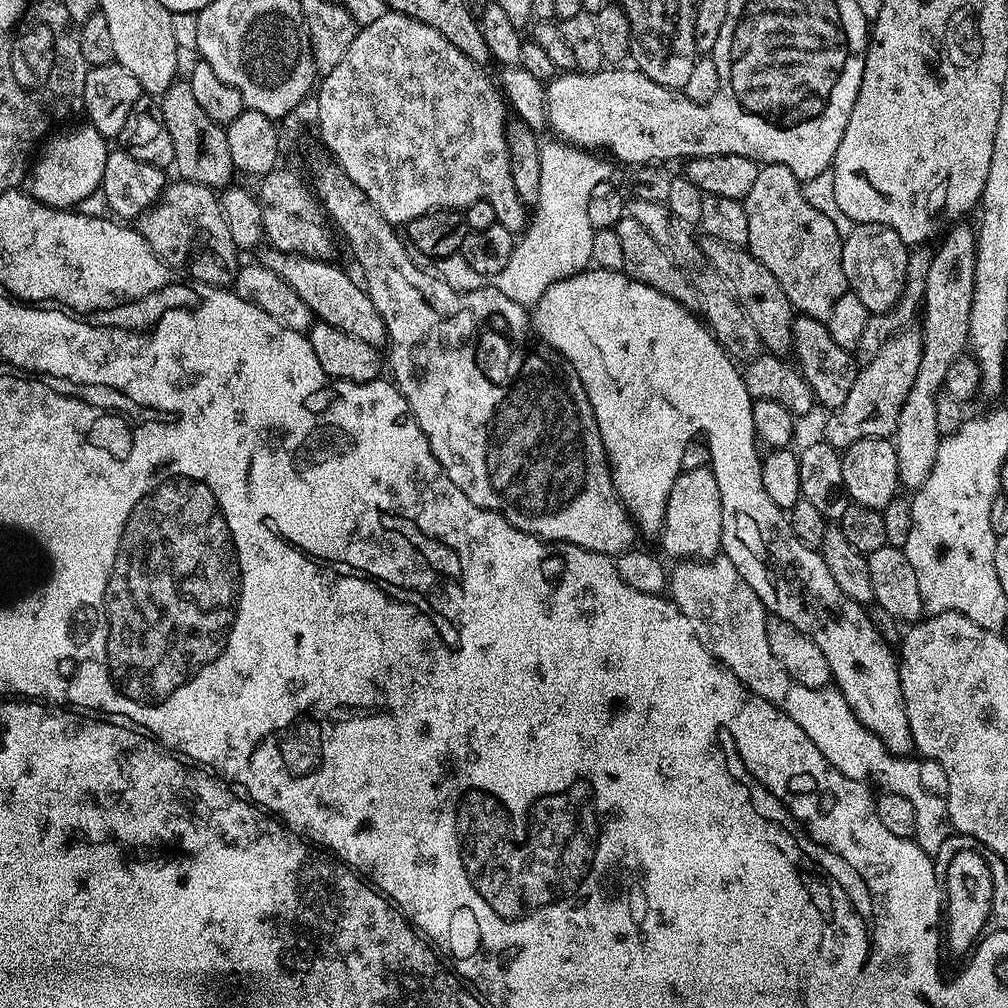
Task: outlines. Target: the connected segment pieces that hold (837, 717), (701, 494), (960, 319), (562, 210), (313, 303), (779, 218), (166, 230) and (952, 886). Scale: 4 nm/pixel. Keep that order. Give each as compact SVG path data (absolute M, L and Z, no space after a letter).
M792 684L782 702L784 712L806 733L806 738L822 750L822 758L834 766L846 778L862 780L877 789L902 794L910 798L916 815L916 844L922 851L937 854L944 848L948 835L953 835L952 820L948 816L948 801L943 796L932 796L922 782L918 782L918 763L912 758L901 758L886 750L884 743L862 726L859 718L852 713L846 698L835 686L811 688L801 684Z
M711 467L680 472L666 495L668 501L662 504L662 531L658 536L658 540L664 543L663 555L680 556L676 558L715 557L721 551L722 498L718 494L718 482Z
M960 222L947 229L946 235L939 241L940 249L937 247L932 253L930 270L924 283L922 358L918 362L914 386L910 386L910 394L902 406L894 433L900 483L905 489L910 488L909 490L921 487L935 463L935 455L938 454L942 439L937 425L936 398L944 387L946 370L950 368L950 362L965 355L970 344L968 330L974 294L976 232L973 225L971 228L964 223L968 222Z
M555 142L556 144L541 143L542 154L542 182L538 186L540 195L536 214L531 215L530 223L525 227L522 235L517 239L514 250L510 254L510 262L506 267L498 270L498 274L490 277L491 287L496 288L506 298L525 306L534 306L554 282L562 282L574 274L585 271L592 264L592 247L594 246L594 229L590 226L590 217L587 205L590 193L598 182L612 180L612 168L603 160L603 155L592 150L585 150L573 146L568 142Z
M273 251L271 255L272 257L267 257L266 260L268 268L282 277L296 291L298 298L302 298L302 302L310 306L313 317L319 323L346 330L346 334L379 350L389 347L388 331L386 322L382 322L382 314L378 314L374 302L370 302L363 287L357 281L355 284L338 265L328 260L312 260L308 256L298 256L294 252Z
M781 164L761 166L754 187L750 189L750 194L744 196L742 203L746 210L746 223L750 226L746 245L748 251L754 258L758 258L758 262L762 262L762 266L766 266L766 270L770 270L770 274L774 274L774 278L778 278L778 286L782 286L786 298L799 315L827 322L830 313L834 311L834 302L838 302L838 298L849 291L848 279L842 270L844 242L834 228L834 222L810 206L810 202L803 196L801 181Z
M183 178L177 181L177 184L169 183L164 195L138 218L142 238L153 254L171 268L183 270L188 264L187 275L191 279L201 284L231 285L242 260L236 257L238 249L234 238L230 238L230 226L226 226L219 195L205 184Z
M960 850L950 860L944 877L944 942L949 950L960 956L981 939L980 924L989 910L993 888L993 871L983 856L974 850Z

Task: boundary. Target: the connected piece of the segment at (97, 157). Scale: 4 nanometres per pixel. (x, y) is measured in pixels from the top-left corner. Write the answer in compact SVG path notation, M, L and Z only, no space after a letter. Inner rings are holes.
M81 122L77 128L68 128L65 132L55 132L43 141L38 155L31 161L26 177L26 191L46 206L72 210L80 206L76 204L100 192L110 145L99 130L87 122Z

